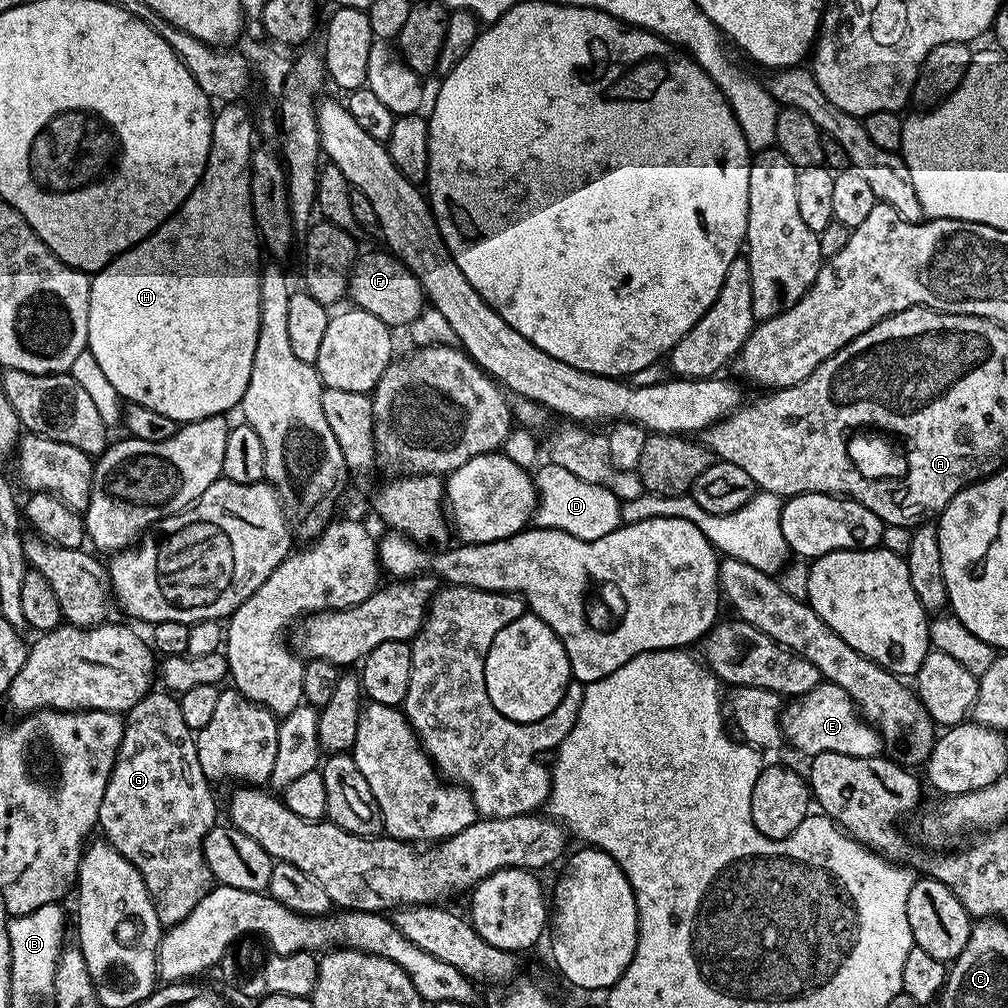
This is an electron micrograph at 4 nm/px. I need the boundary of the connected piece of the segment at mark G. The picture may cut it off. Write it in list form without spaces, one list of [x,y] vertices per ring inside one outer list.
[[[167,690],[147,692],[126,713],[124,737],[116,755],[116,765],[112,767],[112,773],[106,782],[106,794],[102,794],[98,828],[102,833],[103,839],[107,840],[110,846],[114,846],[114,850],[118,850],[118,854],[122,854],[122,858],[126,858],[126,862],[130,862],[135,866],[138,874],[142,874],[142,882],[146,882],[146,890],[154,902],[154,910],[158,914],[161,925],[171,926],[182,922],[182,918],[186,918],[186,914],[190,914],[190,910],[194,910],[194,906],[198,906],[198,902],[202,902],[202,898],[206,898],[208,891],[214,887],[214,877],[210,866],[206,866],[206,858],[204,857],[204,839],[206,834],[211,828],[217,827],[218,824],[218,820],[216,820],[216,800],[212,797],[212,788],[213,785],[206,778],[206,774],[202,774],[202,766],[198,766],[196,738],[193,729],[188,728],[186,722],[182,722],[182,710],[180,709],[179,699]]]

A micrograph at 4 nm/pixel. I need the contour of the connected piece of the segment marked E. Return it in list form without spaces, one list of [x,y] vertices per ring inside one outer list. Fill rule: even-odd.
[[[822,682],[814,690],[789,699],[780,714],[780,730],[788,740],[808,758],[829,752],[850,754],[854,758],[870,758],[882,752],[882,737],[873,725],[860,714],[856,703],[849,698],[842,686]]]

